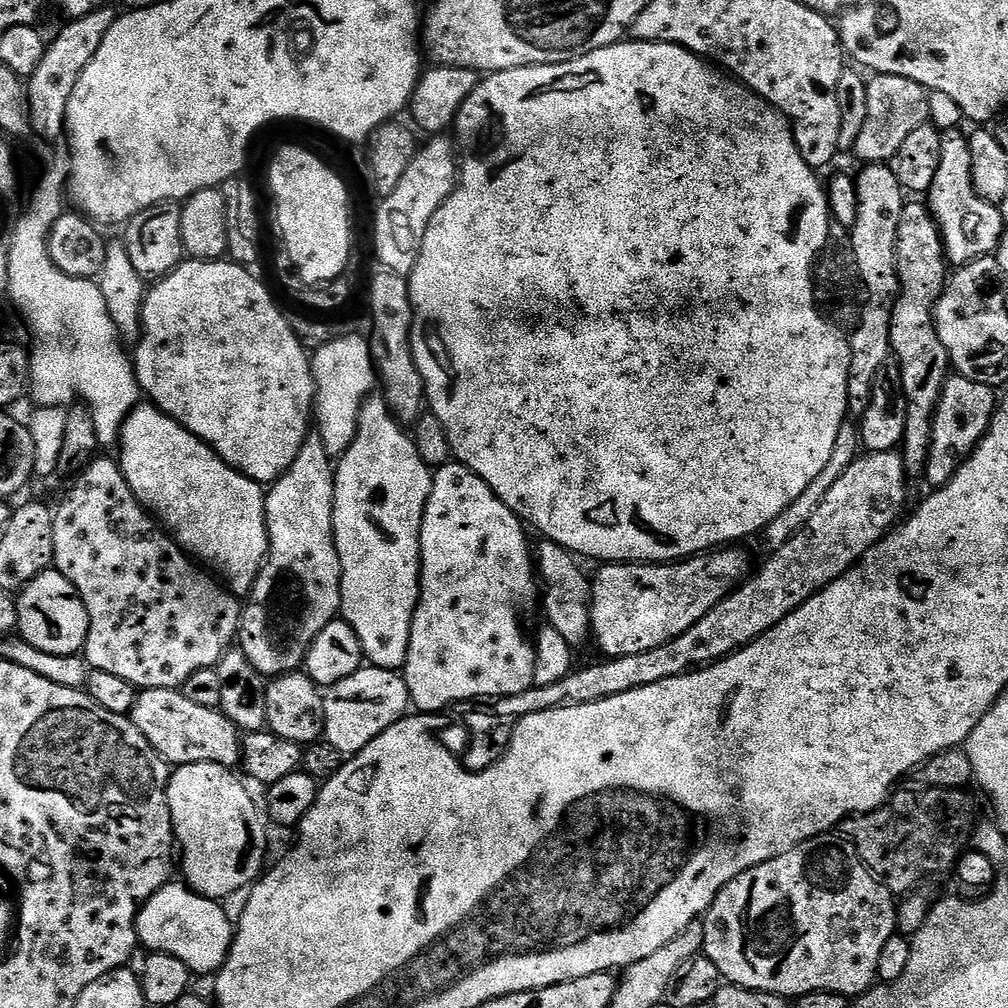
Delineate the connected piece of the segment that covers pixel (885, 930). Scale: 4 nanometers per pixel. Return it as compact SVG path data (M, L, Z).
M827 835L816 836L812 840L794 846L794 850L786 850L786 854L775 856L773 860L767 860L738 874L714 898L714 902L708 907L707 913L703 917L704 947L702 952L703 955L710 958L710 962L714 962L714 966L718 966L721 977L729 985L737 988L749 988L755 992L778 994L785 998L795 998L811 992L833 992L849 998L859 998L877 983L876 971L878 970L878 957L882 954L882 946L886 946L886 942L890 942L890 938L897 935L898 932L896 927L897 901L891 892L880 885L879 880L860 861L860 857L852 851L851 847L828 839L832 838Z

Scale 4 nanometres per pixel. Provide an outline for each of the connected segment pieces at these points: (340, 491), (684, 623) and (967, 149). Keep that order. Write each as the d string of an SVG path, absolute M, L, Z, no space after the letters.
M380 394L369 396L364 403L354 442L350 442L343 456L339 457L335 469L332 525L338 558L342 562L339 615L352 627L354 634L358 634L364 659L371 667L400 670L408 657L412 619L416 603L420 601L420 531L434 472L422 462L405 425L392 417L392 411Z
M728 546L716 550L707 556L704 554L691 557L683 562L670 564L604 564L601 572L591 577L592 598L592 635L594 644L604 651L605 657L629 656L642 654L642 650L654 650L654 646L662 646L678 634L690 630L690 626L698 623L718 602L722 602L749 575L748 556L743 547Z
M953 130L943 133L942 159L938 162L938 174L934 174L934 186L926 194L926 203L932 209L932 216L940 228L940 237L944 239L944 250L949 257L968 256L964 258L979 258L991 256L1000 247L1000 240L1006 235L1006 222L1002 218L999 207L991 204L976 192L972 184L972 145L969 137L963 136L963 131Z

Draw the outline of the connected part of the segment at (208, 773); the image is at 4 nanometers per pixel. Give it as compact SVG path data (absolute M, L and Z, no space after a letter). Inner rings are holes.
M198 762L197 764L181 764L168 777L168 805L170 806L170 814L172 815L172 831L174 833L174 840L175 840L175 843L178 845L178 864L179 864L179 867L180 867L180 864L182 867L184 867L184 877L182 877L183 883L187 885L187 887L191 888L192 891L196 892L198 895L208 896L212 900L218 900L218 901L223 901L225 899L224 896L234 895L235 892L239 890L239 888L245 887L244 889L247 889L249 885L251 885L253 881L255 881L257 877L261 875L262 867L260 868L260 863L262 863L264 860L264 847L266 847L268 844L268 836L266 833L264 833L265 817L262 815L262 812L261 812L262 817L260 817L260 812L258 809L256 809L256 804L254 801L252 801L251 794L248 793L247 786L249 787L249 785L245 783L243 779L241 779L242 781L240 781L239 778L235 776L236 774L237 773L233 771L233 769L223 768L223 766L220 764L207 764L206 762Z

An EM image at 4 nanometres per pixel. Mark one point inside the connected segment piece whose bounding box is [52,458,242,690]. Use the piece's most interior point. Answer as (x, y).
(155, 618)

